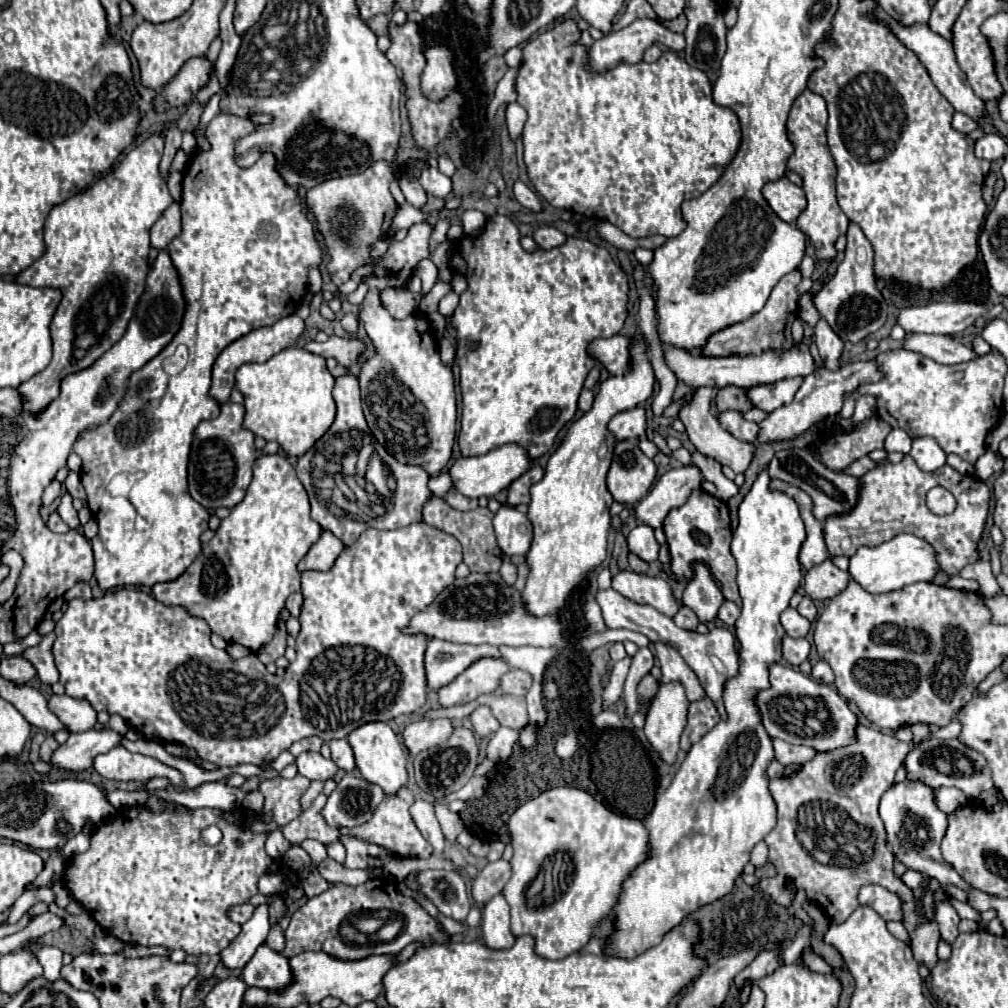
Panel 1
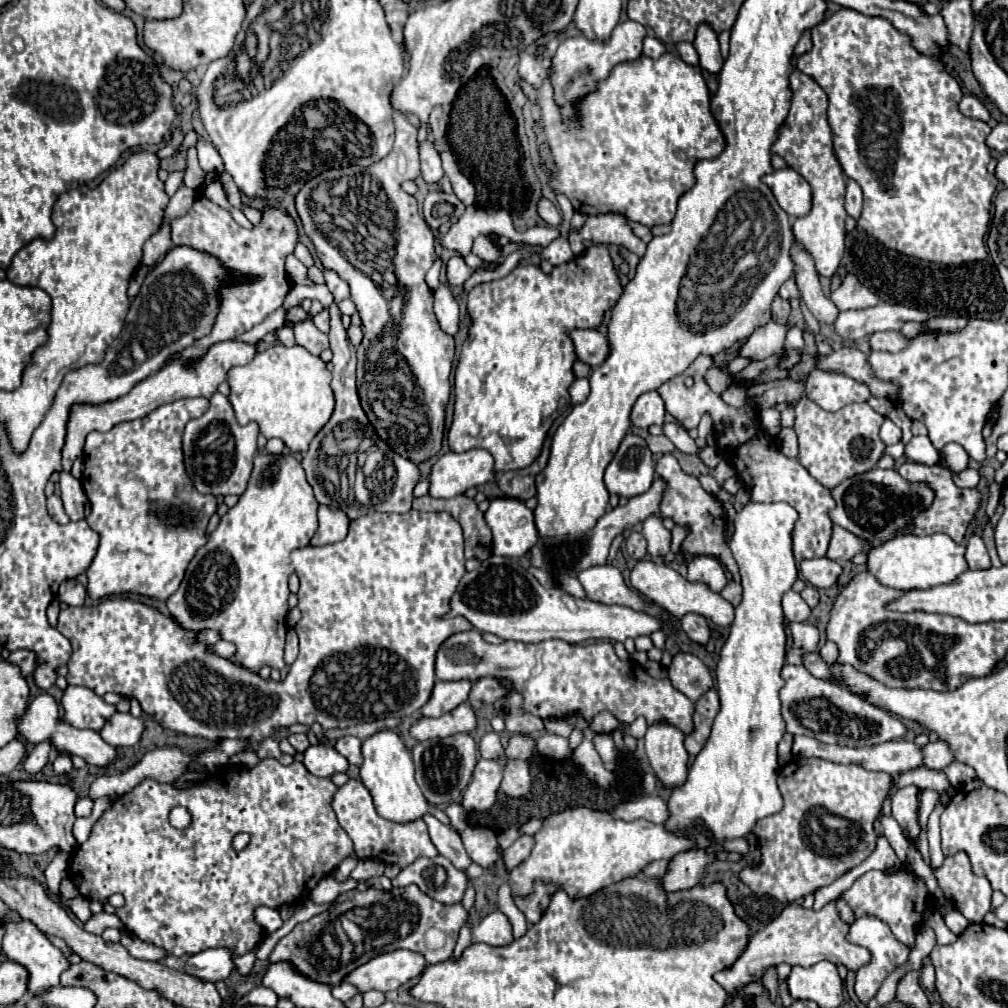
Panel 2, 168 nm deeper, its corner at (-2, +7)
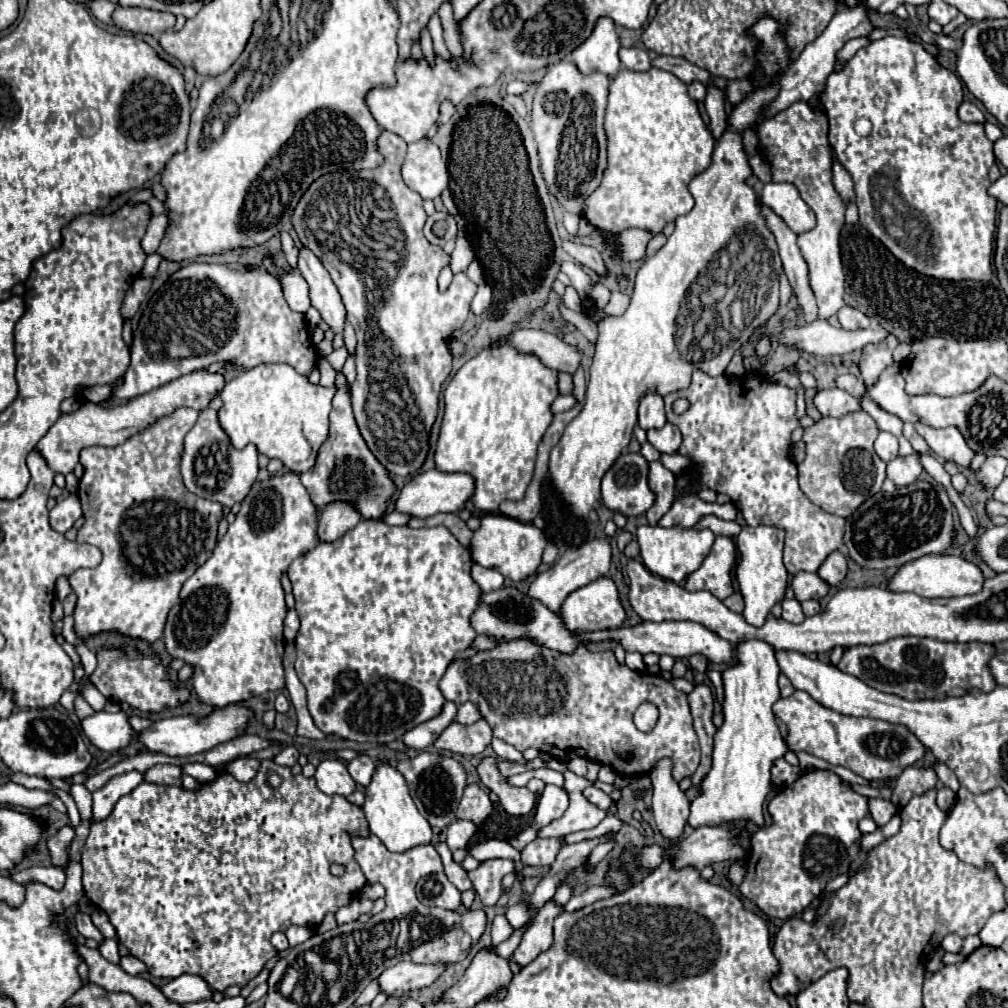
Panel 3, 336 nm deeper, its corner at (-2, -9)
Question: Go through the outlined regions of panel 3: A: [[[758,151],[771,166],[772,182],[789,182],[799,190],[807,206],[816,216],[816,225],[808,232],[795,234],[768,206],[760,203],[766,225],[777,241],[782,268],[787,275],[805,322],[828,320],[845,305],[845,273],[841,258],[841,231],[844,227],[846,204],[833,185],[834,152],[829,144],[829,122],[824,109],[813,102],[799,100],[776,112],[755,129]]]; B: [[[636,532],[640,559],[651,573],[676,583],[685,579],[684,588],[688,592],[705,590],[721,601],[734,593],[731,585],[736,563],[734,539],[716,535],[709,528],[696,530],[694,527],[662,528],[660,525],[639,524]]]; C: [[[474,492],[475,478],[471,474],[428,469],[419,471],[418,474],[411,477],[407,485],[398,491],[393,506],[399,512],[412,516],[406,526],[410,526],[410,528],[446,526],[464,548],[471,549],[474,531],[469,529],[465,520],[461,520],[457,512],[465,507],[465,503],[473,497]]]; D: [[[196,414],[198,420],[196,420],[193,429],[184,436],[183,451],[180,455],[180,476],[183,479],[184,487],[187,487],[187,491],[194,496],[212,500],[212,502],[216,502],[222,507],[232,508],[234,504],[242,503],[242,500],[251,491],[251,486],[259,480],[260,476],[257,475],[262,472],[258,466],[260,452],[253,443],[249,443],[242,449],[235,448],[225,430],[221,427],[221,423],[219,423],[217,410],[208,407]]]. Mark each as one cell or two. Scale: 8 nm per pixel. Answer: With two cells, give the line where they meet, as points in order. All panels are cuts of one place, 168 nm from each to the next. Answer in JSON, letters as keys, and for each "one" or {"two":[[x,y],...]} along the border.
{"A":{"two":[[798,235],[796,237],[796,244],[808,268],[808,284],[816,301],[819,318]]},"B":{"two":[[716,535],[707,555],[685,579]]},"C":{"two":[[456,513],[437,512],[423,518],[412,517]]},"D":"one"}

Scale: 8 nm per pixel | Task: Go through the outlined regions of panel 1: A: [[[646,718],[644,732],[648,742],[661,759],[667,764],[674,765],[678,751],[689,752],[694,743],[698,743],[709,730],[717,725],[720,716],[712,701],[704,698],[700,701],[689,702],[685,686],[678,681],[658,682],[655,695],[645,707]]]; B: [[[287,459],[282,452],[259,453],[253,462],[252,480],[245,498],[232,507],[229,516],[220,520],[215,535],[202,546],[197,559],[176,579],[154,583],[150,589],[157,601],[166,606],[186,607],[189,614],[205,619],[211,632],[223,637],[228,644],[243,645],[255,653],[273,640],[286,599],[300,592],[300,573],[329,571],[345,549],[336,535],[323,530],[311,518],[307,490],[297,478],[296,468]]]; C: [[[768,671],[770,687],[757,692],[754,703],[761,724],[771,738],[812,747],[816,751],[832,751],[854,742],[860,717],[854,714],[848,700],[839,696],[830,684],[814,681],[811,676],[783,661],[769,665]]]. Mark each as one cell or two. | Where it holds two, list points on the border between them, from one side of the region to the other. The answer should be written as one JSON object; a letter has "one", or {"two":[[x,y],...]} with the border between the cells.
{"A":{"two":[[690,702],[688,704],[686,725],[679,737],[680,748]]},"B":{"two":[[323,530],[298,561],[296,568],[300,572]]},"C":"one"}

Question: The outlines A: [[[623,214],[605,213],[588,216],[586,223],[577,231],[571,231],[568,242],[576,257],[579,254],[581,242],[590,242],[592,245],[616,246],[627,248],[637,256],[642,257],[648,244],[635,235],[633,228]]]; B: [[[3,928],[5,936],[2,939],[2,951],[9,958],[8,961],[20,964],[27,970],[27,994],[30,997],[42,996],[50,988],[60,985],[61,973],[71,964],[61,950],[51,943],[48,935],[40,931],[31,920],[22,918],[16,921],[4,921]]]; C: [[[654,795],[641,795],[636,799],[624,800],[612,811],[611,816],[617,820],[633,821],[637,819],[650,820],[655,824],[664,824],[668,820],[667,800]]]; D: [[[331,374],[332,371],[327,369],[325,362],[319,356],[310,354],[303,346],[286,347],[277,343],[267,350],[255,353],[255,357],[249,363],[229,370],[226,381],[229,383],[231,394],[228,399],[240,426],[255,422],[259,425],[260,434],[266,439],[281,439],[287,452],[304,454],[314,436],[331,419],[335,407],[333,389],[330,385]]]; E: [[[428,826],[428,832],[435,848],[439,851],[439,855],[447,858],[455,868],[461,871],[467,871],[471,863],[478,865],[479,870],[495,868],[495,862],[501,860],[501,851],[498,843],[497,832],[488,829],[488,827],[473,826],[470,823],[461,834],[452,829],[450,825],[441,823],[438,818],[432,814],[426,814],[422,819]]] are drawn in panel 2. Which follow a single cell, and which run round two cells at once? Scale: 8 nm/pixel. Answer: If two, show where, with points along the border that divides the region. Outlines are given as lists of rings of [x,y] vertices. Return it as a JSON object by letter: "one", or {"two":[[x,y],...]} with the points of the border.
{"A":"one","B":"one","C":"one","D":"one","E":{"two":[[460,834],[463,847],[472,862]]}}

